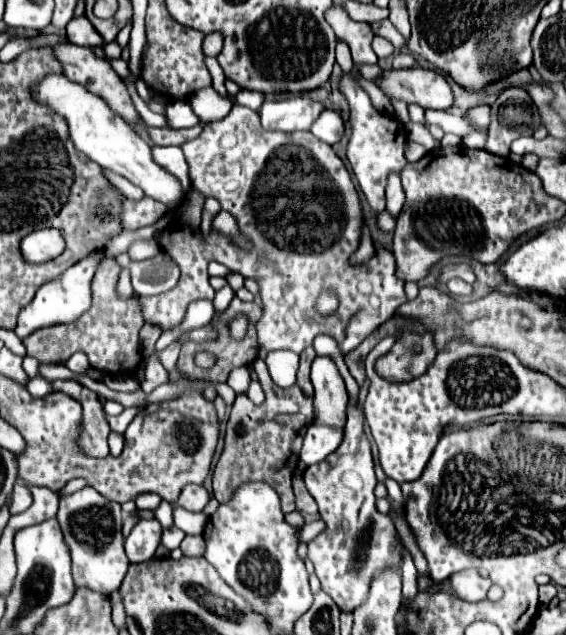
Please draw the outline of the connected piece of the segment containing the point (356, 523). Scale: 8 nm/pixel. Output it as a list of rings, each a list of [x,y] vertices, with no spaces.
[[[359,406],[349,410],[349,418],[345,424],[345,438],[343,438],[339,450],[335,450],[335,454],[329,454],[323,462],[309,466],[303,474],[303,480],[305,480],[309,494],[315,498],[315,502],[319,506],[319,514],[327,526],[317,538],[313,538],[309,542],[307,554],[309,554],[311,562],[315,564],[315,574],[321,582],[321,588],[335,600],[335,604],[341,610],[353,610],[367,596],[367,582],[371,582],[371,574],[375,574],[375,570],[379,570],[379,566],[399,566],[401,564],[401,546],[397,542],[397,532],[395,532],[393,520],[387,514],[379,514],[375,508],[373,490],[377,486],[377,478],[375,478],[375,470],[373,470],[369,440],[363,432],[363,414],[361,414]]]

